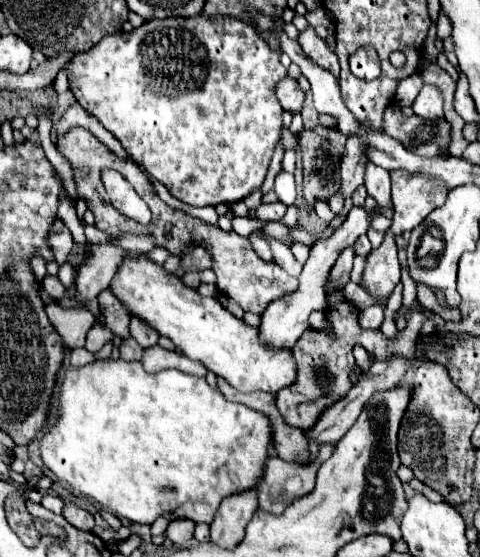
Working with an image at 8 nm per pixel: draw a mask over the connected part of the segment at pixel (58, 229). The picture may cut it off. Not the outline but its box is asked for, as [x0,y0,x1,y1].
[48,220,74,264]

